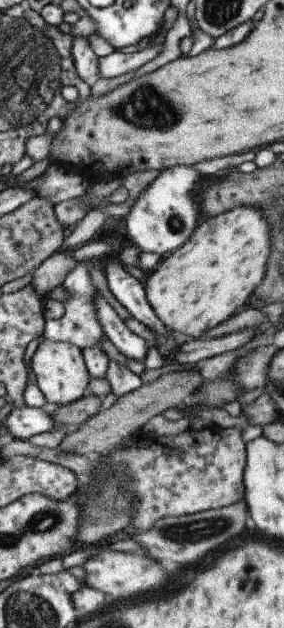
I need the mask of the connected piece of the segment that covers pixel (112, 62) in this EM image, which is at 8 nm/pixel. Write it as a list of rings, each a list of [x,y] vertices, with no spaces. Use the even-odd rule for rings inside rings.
[[[151,46],[139,52],[125,54],[119,50],[113,50],[112,53],[98,57],[96,61],[96,73],[103,79],[117,77],[128,71],[135,71],[138,67],[153,59],[161,50],[161,46]]]

